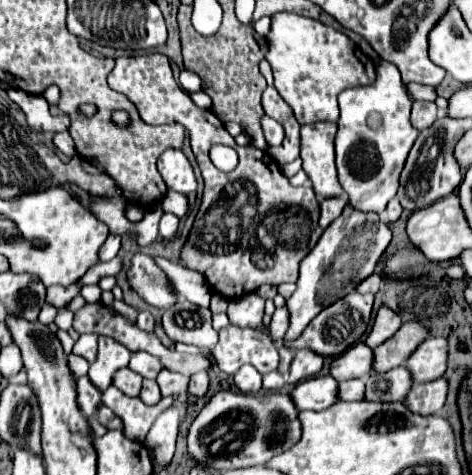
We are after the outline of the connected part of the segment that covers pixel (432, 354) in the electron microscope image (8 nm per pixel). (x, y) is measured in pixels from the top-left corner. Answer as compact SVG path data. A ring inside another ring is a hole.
M425 338L403 364L411 372L413 384L431 382L443 376L447 366L447 340Z

